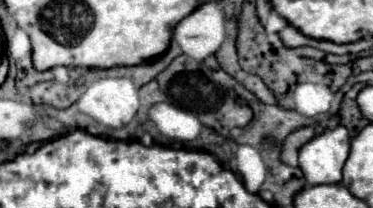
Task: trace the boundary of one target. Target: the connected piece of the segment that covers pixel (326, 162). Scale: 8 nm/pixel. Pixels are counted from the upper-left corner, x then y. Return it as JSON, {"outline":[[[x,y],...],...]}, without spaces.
{"outline":[[[338,125],[314,137],[300,149],[300,169],[310,185],[342,181],[342,167],[350,155],[350,135]]]}

